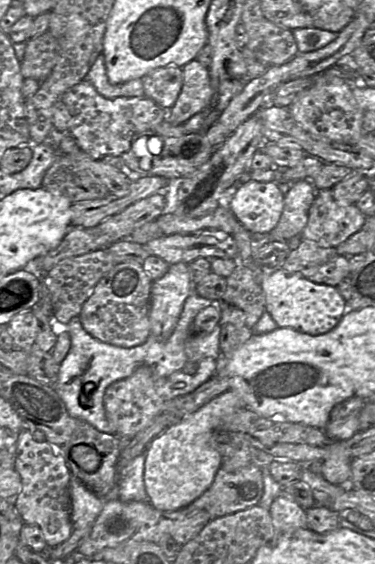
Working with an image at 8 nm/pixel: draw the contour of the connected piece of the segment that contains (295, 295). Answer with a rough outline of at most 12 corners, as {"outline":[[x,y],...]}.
{"outline":[[259,273],[278,327],[320,335],[346,312],[337,286]]}

